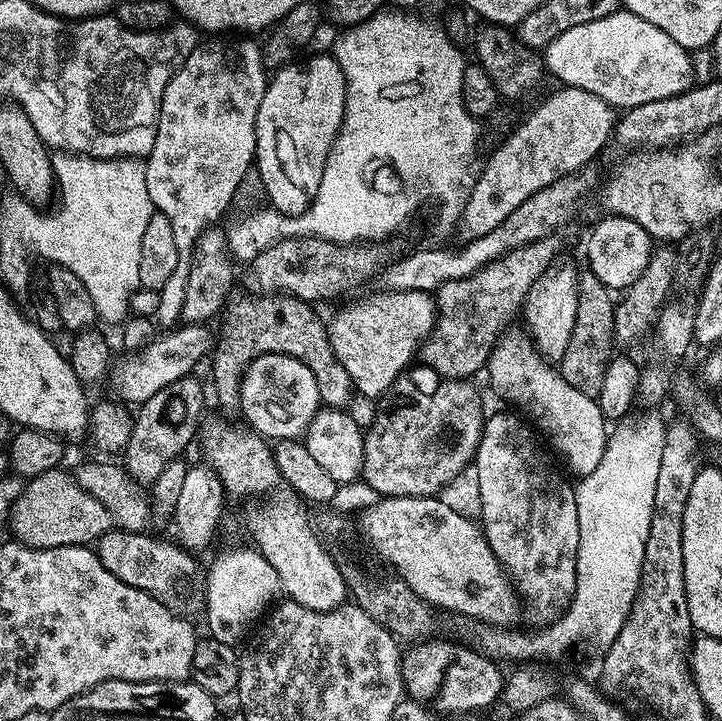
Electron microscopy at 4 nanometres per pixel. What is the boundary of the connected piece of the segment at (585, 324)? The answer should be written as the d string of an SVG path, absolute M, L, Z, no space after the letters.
M580 272L578 282L578 318L574 318L574 334L570 334L570 346L558 361L558 371L562 379L574 386L575 390L599 397L602 380L606 378L609 362L614 359L612 344L617 343L615 334L615 310L617 301L605 284L598 282L593 272Z

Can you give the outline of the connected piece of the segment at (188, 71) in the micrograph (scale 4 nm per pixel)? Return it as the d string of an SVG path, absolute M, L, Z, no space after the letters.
M212 38L209 44L204 42L197 43L196 48L190 54L190 58L186 58L186 62L172 75L172 78L166 90L164 97L160 103L160 121L158 122L158 130L154 138L154 146L152 153L146 157L146 190L148 197L152 200L153 209L162 214L166 214L171 228L174 230L174 242L178 245L178 270L174 270L174 274L170 274L170 282L166 282L166 286L161 288L158 293L160 301L156 304L156 316L154 320L161 329L172 330L181 323L180 315L182 314L182 306L186 303L186 278L190 278L190 262L194 254L194 248L201 234L207 232L209 228L219 225L221 222L220 215L227 210L232 204L232 199L236 196L236 191L240 188L240 183L244 180L244 175L248 171L253 171L254 161L256 159L256 119L258 118L258 108L262 106L262 98L268 89L269 73L266 71L264 63L264 54L261 45L255 44L252 38Z

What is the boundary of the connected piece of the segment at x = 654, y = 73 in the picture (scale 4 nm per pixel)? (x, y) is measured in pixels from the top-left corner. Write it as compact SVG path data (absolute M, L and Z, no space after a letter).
M627 10L611 12L606 18L598 18L598 22L585 22L583 26L574 26L566 30L566 34L558 34L558 38L550 41L542 49L542 59L547 75L566 88L577 88L590 94L598 94L613 108L627 110L646 106L646 102L658 102L662 98L674 98L693 87L692 52L678 46L666 30L658 30L654 22L646 22L646 18L638 18L638 14Z

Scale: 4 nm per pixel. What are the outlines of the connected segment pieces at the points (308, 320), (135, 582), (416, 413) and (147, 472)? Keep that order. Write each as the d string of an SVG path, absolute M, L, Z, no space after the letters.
M244 294L234 304L223 317L224 337L215 341L210 353L212 388L222 411L235 414L241 411L240 384L244 372L255 359L270 354L289 355L308 366L318 384L323 407L344 410L351 405L354 389L350 374L346 374L346 366L338 362L334 346L330 346L328 324L320 321L319 314L312 309L315 307L309 301L279 294Z
M113 530L96 541L94 551L96 557L102 562L102 566L106 566L106 570L110 570L110 574L114 574L114 578L126 582L126 586L134 586L138 590L158 598L158 602L162 602L162 606L166 606L166 610L170 610L176 616L196 618L199 612L201 615L205 611L208 602L208 577L205 565L200 565L196 561L199 559L187 548L181 548L179 543L173 542L171 539L169 539L170 541L159 540L158 537L152 535L148 532Z
M471 379L467 380L444 380L440 382L433 392L419 392L410 385L401 383L399 385L400 392L393 391L392 405L389 408L381 407L377 411L376 418L371 428L364 432L364 470L362 480L368 483L378 492L381 498L390 496L434 496L443 493L443 488L447 486L451 480L456 480L464 471L469 471L470 465L476 459L476 451L480 445L480 439L484 433L484 422L486 419L486 411L484 412L484 404L480 401L480 392L472 385Z
M195 375L178 378L163 390L158 390L154 398L139 405L132 421L132 433L122 453L122 463L135 480L151 486L162 470L170 462L181 459L184 451L192 444L192 439L201 431L200 415L204 412L204 388L196 381Z

